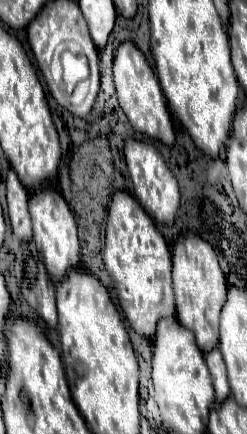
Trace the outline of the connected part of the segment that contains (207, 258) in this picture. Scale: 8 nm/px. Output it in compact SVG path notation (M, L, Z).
M195 232L179 236L173 248L173 289L177 300L177 320L195 334L197 346L209 352L219 340L219 312L227 298L227 280L221 272L217 252L211 244L205 244Z

